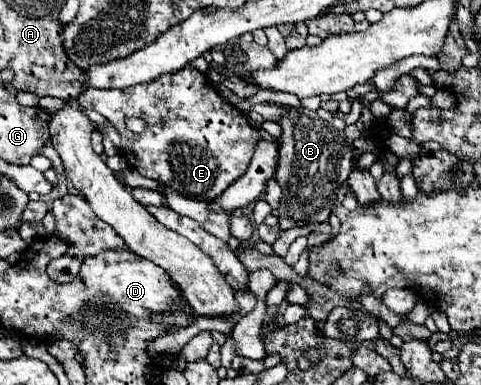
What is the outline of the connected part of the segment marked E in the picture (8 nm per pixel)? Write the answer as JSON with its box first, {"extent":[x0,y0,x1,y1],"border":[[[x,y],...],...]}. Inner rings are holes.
{"extent":[79,66,261,200],"border":[[[185,66],[183,70],[175,74],[165,74],[157,82],[131,86],[125,90],[85,90],[79,94],[79,104],[87,110],[97,110],[103,114],[119,132],[123,140],[123,154],[131,168],[135,168],[141,176],[159,180],[169,184],[173,190],[183,194],[185,198],[195,200],[213,200],[221,196],[237,178],[241,178],[251,162],[251,156],[255,152],[257,142],[261,140],[261,134],[255,126],[251,126],[245,118],[245,114],[223,102],[219,92],[209,84],[207,76],[199,70]],[[125,118],[141,118],[145,120],[145,130],[135,134],[125,126]]]}

